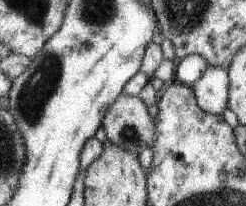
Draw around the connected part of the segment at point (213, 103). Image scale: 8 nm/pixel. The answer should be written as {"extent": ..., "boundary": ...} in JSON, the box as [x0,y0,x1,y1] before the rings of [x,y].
{"extent":[193,67,229,115],"boundary":[[[211,67],[201,75],[197,83],[193,83],[197,105],[204,113],[222,115],[227,109],[229,97],[229,75],[223,67]]]}

